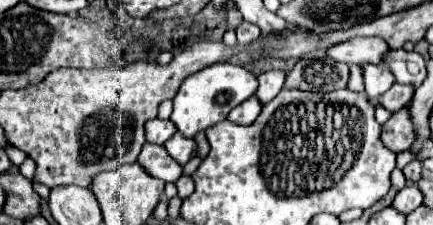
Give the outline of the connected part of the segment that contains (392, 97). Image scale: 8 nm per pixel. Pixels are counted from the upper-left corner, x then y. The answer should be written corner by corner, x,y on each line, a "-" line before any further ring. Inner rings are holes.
396,84
378,98
378,104
384,106
388,112
396,112
402,106
406,106
412,100
412,96
414,96
414,88
410,84
406,84
406,86

